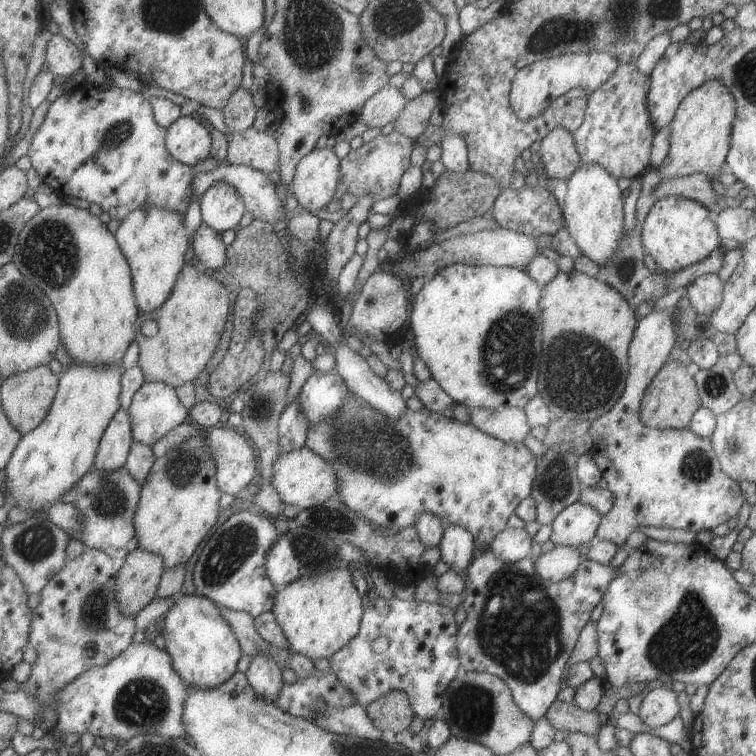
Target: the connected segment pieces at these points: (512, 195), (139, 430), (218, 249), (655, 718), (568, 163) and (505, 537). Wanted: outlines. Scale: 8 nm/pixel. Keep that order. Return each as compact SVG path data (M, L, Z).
M524 184L519 189L503 188L495 198L488 217L500 228L522 233L533 238L542 234L555 235L562 228L562 210L559 210L555 198L547 190L538 185L531 188Z
M144 382L137 389L137 392L133 393L127 408L132 442L153 446L159 438L163 438L167 432L186 421L189 417L188 411L179 403L174 388L171 386L167 386L163 382Z
M203 222L192 234L191 248L204 270L217 270L225 264L226 246L221 241L221 234Z
M652 685L643 694L637 716L648 727L660 727L669 724L679 714L676 693L668 686Z
M557 126L540 142L539 166L540 169L544 169L545 177L560 178L566 182L581 164L572 134L564 127Z
M505 527L499 534L492 537L488 544L489 550L497 560L503 562L519 562L530 556L532 537L524 528Z

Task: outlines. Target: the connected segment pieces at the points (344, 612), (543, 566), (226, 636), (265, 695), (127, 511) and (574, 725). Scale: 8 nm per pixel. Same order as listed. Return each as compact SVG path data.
M330 567L323 574L307 576L307 578L297 578L293 582L286 584L283 590L277 591L273 601L273 614L281 632L287 640L287 648L290 653L306 656L311 660L317 658L329 658L337 650L341 650L355 634L360 627L360 618L365 606L364 596L357 592L353 581L351 580L352 572L345 568Z
M559 545L532 559L537 576L554 583L569 578L577 570L579 560L576 548Z
M183 595L163 614L159 631L165 639L164 649L171 658L173 670L186 686L209 690L225 684L235 672L241 654L236 636L209 598Z
M253 654L247 672L244 672L249 686L253 688L253 692L263 698L265 702L272 703L281 686L281 669L265 654Z
M123 468L115 472L87 471L73 487L75 500L72 504L81 514L83 526L73 532L71 538L82 542L85 548L99 549L117 564L126 556L127 542L134 537L133 516L139 500L140 486Z
M555 699L545 713L545 718L553 729L564 733L583 732L598 736L604 718L597 711L579 710L573 703Z

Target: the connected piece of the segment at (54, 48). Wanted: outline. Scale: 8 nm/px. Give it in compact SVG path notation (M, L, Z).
M61 33L52 34L46 44L45 64L56 81L66 80L81 66L82 56L76 46Z

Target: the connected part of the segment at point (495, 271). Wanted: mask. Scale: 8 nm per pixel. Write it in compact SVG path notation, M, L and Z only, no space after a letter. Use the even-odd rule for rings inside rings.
M456 263L435 272L432 278L425 280L422 288L415 294L409 304L407 328L414 337L415 349L418 358L429 369L431 379L435 380L441 390L452 398L455 403L465 408L483 408L494 410L499 406L507 408L523 408L529 400L538 394L536 384L539 377L539 352L541 352L541 312L539 312L539 300L542 296L542 288L535 283L523 269L508 267L495 267L492 265L469 266Z

